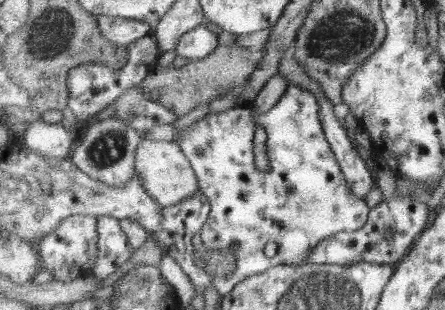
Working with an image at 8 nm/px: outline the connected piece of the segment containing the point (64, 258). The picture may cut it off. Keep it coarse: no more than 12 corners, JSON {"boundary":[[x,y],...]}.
{"boundary":[[73,215],[39,242],[42,268],[92,274],[98,217]]}

